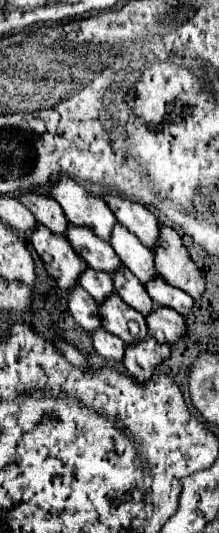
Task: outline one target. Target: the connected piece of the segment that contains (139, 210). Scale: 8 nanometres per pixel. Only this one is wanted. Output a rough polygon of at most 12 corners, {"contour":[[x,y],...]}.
{"contour":[[116,195],[104,201],[150,251],[160,221],[140,203]]}

